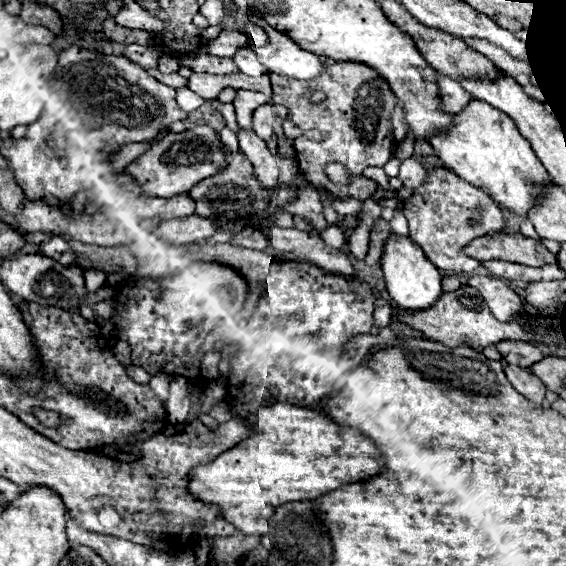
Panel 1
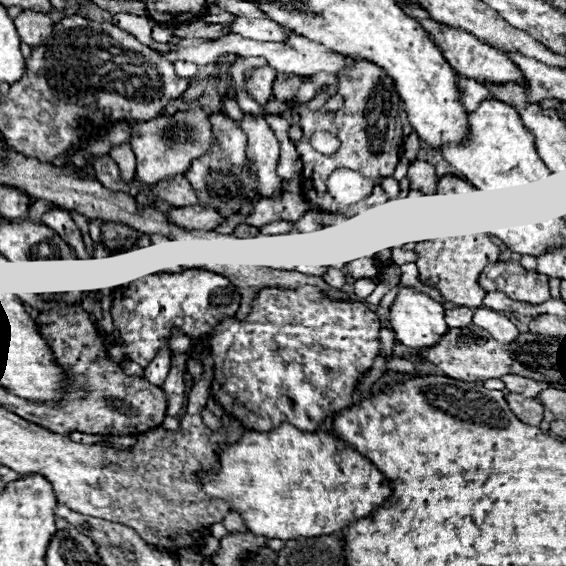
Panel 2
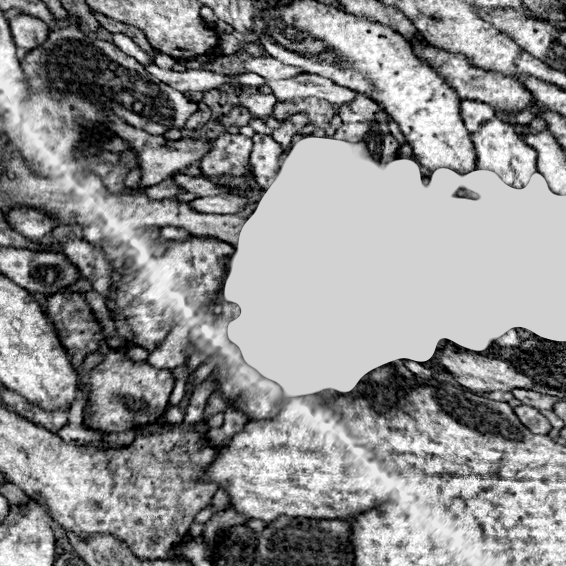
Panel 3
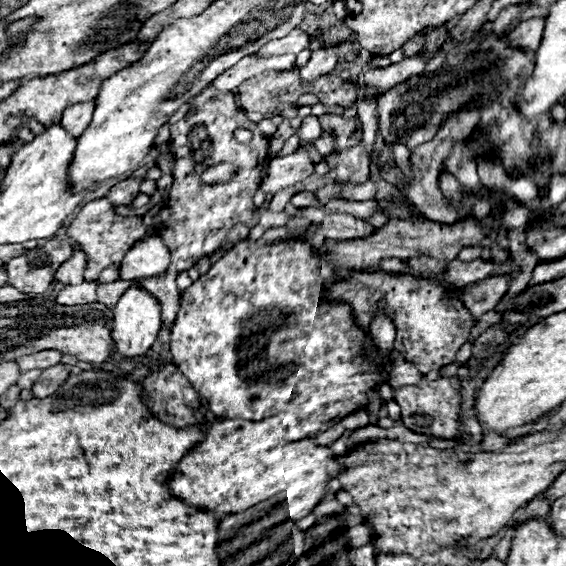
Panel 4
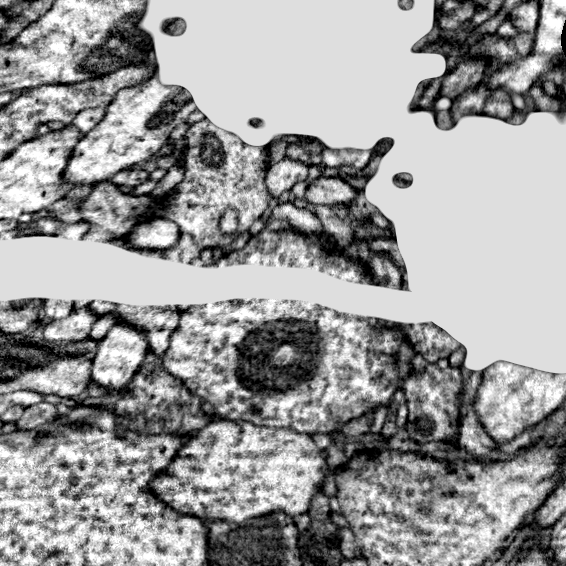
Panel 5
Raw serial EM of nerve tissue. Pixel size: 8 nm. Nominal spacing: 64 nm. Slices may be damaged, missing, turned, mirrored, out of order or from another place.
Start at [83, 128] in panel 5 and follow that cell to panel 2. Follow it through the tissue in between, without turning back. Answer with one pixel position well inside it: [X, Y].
[473, 93]

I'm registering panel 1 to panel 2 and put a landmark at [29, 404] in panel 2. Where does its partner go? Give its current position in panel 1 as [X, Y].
[29, 405]

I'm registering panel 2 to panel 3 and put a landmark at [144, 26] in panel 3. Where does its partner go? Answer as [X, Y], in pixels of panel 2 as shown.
[141, 2]

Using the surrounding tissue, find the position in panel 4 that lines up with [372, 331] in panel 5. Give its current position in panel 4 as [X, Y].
[363, 343]

